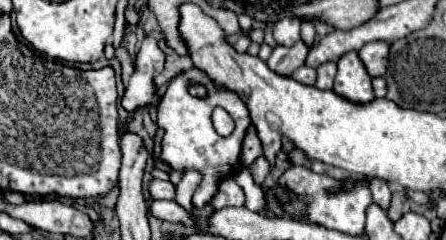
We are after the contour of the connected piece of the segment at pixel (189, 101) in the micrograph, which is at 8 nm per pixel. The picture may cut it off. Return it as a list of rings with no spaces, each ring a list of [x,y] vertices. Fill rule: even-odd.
[[[193,68],[193,70],[187,70],[171,80],[171,84],[169,84],[159,108],[157,108],[157,126],[163,128],[163,132],[165,132],[161,138],[161,154],[159,154],[161,162],[169,164],[173,170],[199,172],[203,180],[193,194],[193,206],[199,210],[205,204],[211,204],[211,200],[219,192],[221,180],[237,174],[243,166],[241,164],[241,144],[243,144],[247,128],[251,126],[251,118],[249,118],[249,110],[247,110],[245,102],[241,102],[237,98],[237,94],[225,94],[225,90],[221,86],[213,84],[213,80],[209,80],[209,76],[205,76],[203,72]],[[191,80],[197,80],[207,86],[207,90],[209,90],[207,100],[199,100],[189,94],[187,86]],[[215,106],[225,108],[235,122],[235,130],[227,138],[219,136],[213,128],[211,112]]]

